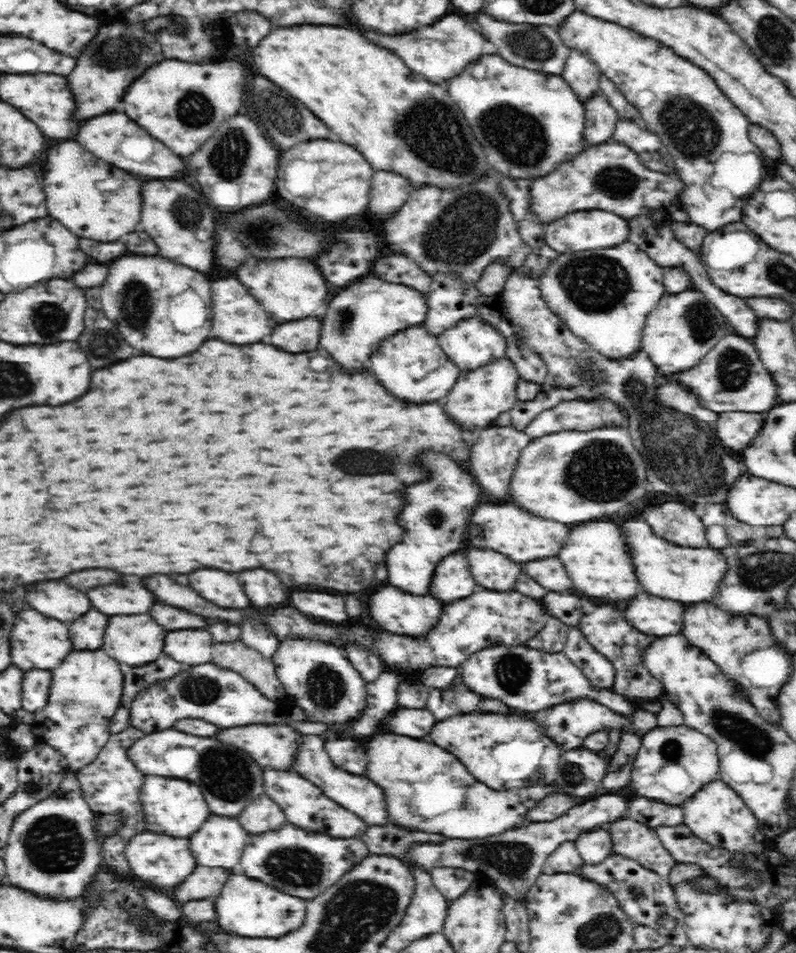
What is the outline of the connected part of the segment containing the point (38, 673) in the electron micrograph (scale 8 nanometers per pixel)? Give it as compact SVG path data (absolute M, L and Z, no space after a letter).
M28 670L24 674L22 707L36 712L48 704L52 684L52 670Z

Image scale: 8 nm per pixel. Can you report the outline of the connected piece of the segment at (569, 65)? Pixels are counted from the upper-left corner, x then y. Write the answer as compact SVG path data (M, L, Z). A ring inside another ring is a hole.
M569 49L569 55L562 76L566 82L573 87L574 92L581 98L582 102L599 90L599 78L602 71L588 57L588 54L580 49Z

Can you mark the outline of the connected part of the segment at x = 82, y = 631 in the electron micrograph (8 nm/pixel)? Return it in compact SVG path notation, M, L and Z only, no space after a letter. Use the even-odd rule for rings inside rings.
M88 610L82 618L70 624L70 640L78 650L98 650L102 646L108 620L110 616L98 610Z

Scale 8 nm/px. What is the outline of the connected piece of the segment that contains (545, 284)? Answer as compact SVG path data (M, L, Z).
M632 242L610 250L586 250L558 255L540 278L542 297L570 330L608 358L622 358L641 348L645 320L664 296L663 267Z

